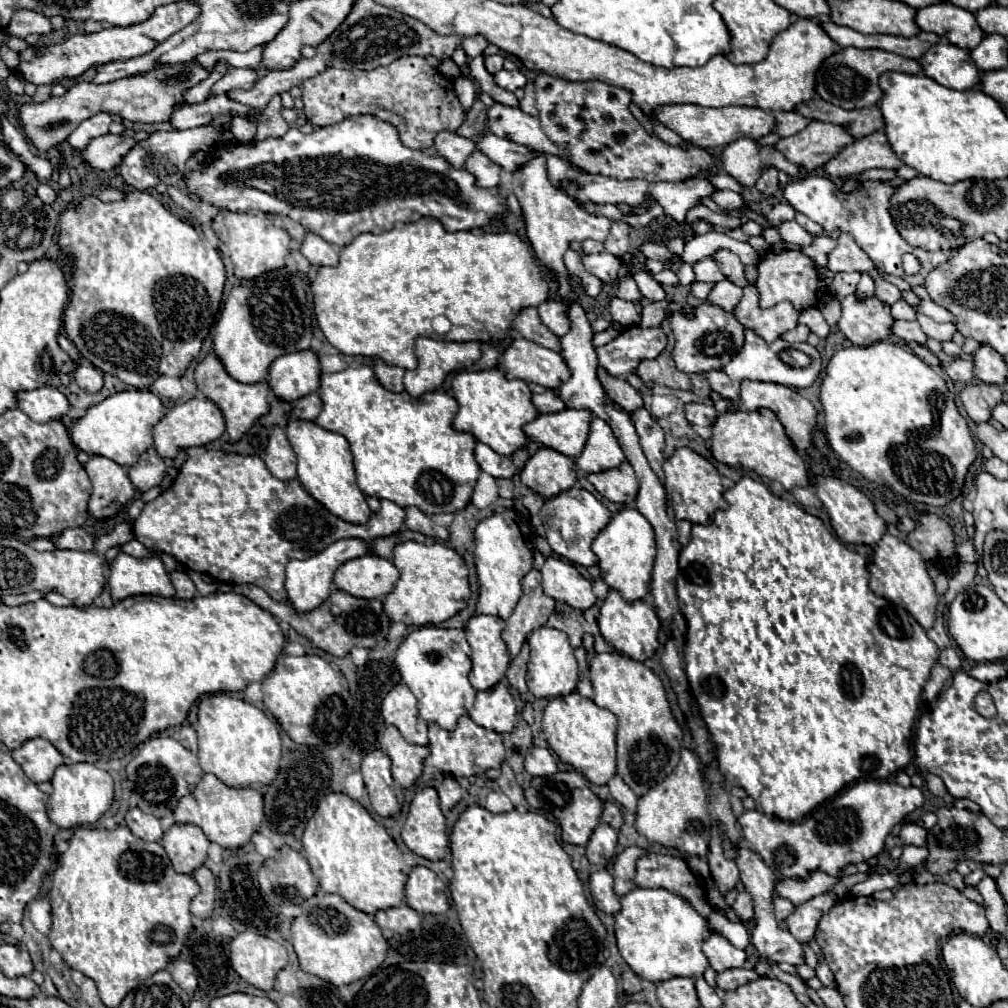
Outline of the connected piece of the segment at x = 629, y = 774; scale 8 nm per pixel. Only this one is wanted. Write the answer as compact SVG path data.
M595 654L589 664L593 682L593 702L611 710L617 720L617 774L637 794L643 796L661 784L677 766L683 730L673 718L663 682L643 662L623 654Z

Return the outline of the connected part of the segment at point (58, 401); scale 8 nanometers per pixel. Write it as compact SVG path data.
M41 386L29 392L17 394L19 408L35 422L49 422L55 418L65 418L71 410L69 398L53 386Z

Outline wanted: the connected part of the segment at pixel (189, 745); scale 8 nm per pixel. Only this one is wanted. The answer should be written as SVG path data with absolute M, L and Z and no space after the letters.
M183 724L181 726L181 730L179 730L179 742L187 750L191 750L193 754L197 754L197 734L195 734L195 730L189 724Z

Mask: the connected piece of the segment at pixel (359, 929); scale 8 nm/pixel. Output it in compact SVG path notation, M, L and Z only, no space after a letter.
M315 894L305 900L301 904L301 916L291 924L291 938L301 968L335 986L351 984L369 976L387 954L387 940L373 916L349 906L337 894Z

